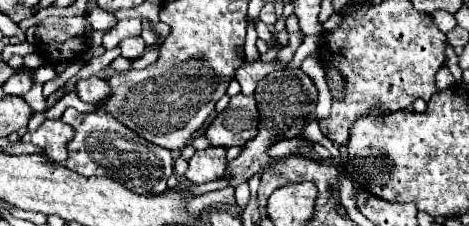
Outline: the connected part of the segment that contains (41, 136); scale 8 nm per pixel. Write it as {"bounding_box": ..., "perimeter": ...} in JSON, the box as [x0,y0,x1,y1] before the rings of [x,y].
{"bounding_box":[22,119,74,163],"perimeter":[[[46,119],[34,133],[26,133],[22,141],[30,141],[44,151],[44,155],[54,163],[66,163],[68,159],[68,143],[74,135],[74,127]]]}

